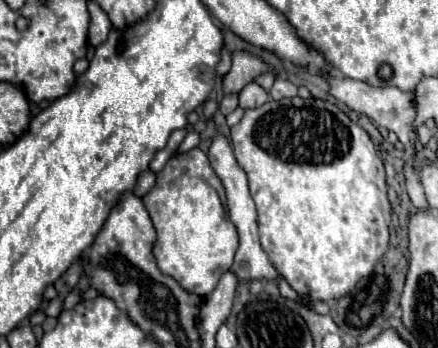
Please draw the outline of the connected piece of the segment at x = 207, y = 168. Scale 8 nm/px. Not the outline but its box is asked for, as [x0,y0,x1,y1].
[143,148,239,298]

